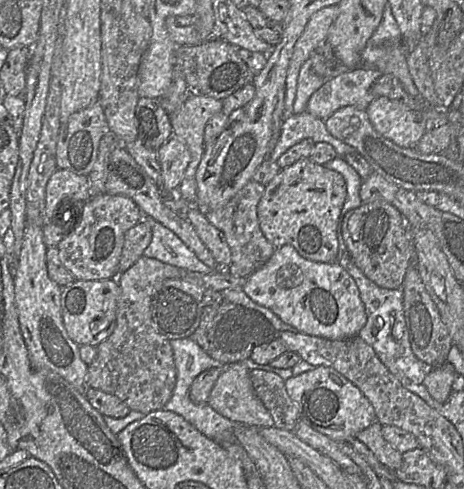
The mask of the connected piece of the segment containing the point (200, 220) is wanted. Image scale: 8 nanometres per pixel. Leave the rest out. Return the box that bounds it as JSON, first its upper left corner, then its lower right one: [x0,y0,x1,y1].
[185,209,231,267]

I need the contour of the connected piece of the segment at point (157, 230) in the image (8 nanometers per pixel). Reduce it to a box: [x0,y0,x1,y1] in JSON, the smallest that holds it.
[142,215,214,274]

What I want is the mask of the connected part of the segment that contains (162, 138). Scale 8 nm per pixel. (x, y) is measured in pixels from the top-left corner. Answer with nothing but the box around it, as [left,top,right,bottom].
[135,97,173,150]

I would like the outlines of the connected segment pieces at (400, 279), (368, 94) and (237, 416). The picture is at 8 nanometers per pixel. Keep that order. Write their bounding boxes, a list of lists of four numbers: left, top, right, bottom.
[[340,201,415,289],[306,66,380,120],[206,362,273,427]]

